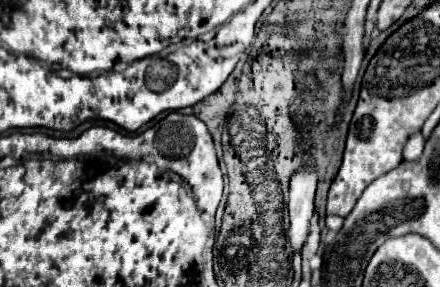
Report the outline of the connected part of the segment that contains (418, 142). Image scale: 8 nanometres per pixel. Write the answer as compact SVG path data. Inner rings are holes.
M416 132L403 150L403 160L417 161L421 157L422 152L424 152L424 138L422 138L420 132Z

